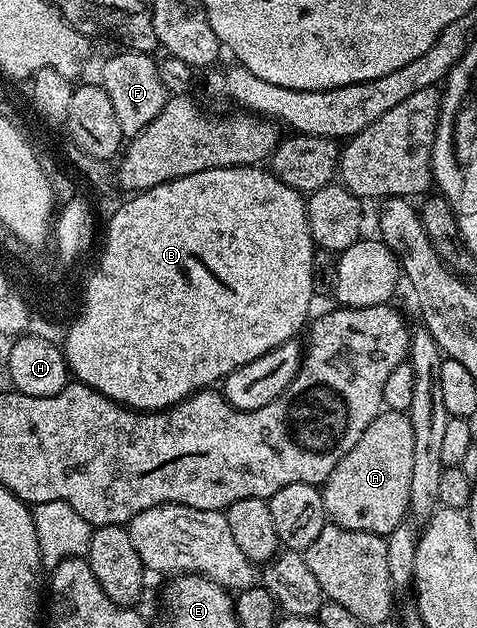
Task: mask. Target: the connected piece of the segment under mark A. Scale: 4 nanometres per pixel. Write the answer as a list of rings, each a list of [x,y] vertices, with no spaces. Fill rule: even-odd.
[[[383,410],[364,430],[360,442],[336,462],[332,474],[328,474],[325,484],[321,485],[322,501],[329,513],[329,523],[344,530],[360,530],[377,536],[389,536],[396,526],[407,519],[410,510],[410,491],[412,490],[412,422],[405,412]]]

